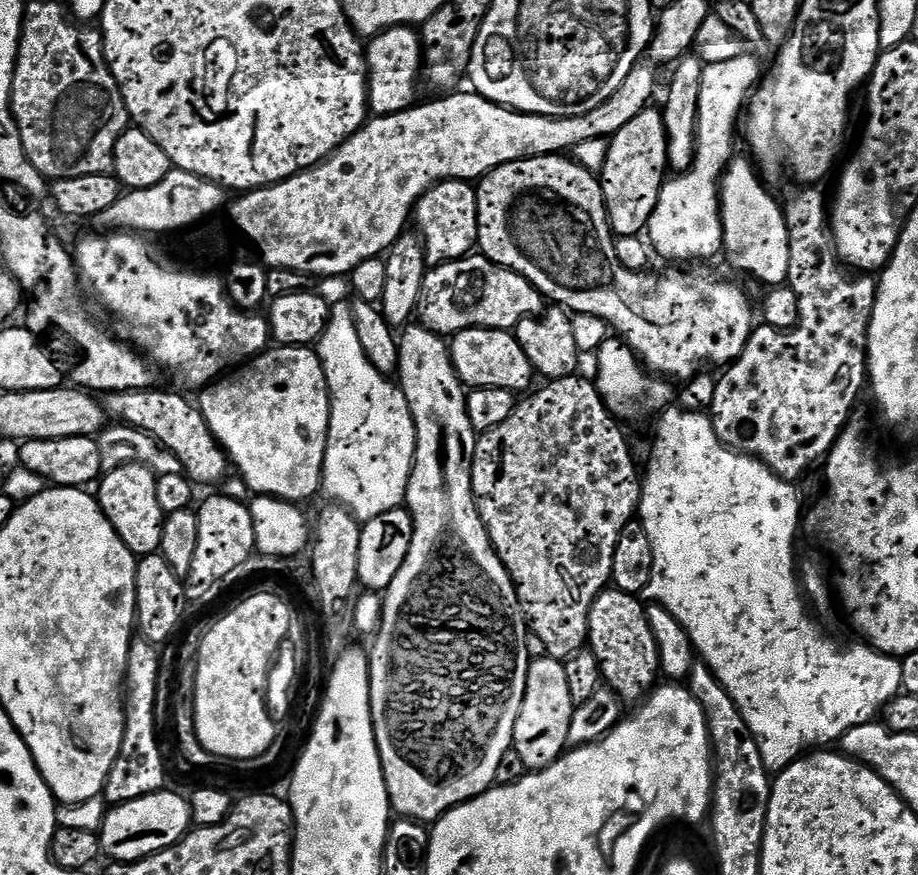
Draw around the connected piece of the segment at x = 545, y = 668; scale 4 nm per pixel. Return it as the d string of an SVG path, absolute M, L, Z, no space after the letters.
M550 656L533 659L528 665L526 690L522 710L518 710L518 722L514 722L512 746L528 770L539 770L550 766L569 747L570 718L573 702L570 685L566 683L563 663Z

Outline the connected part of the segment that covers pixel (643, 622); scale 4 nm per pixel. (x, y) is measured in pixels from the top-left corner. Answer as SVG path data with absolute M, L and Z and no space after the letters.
M605 590L588 615L588 644L600 663L603 683L624 702L643 701L649 689L657 683L656 676L660 672L658 646L650 630L645 605L638 601L630 593Z

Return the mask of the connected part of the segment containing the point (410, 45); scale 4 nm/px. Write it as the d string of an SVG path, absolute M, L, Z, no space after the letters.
M412 26L388 28L366 44L368 62L368 107L373 117L405 112L417 103L416 80L422 76L422 49L417 29Z

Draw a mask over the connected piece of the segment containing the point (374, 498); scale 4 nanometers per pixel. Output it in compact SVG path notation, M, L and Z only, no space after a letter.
M351 303L331 305L328 325L316 341L314 350L322 362L330 394L330 426L320 487L323 495L329 496L329 501L343 504L355 520L359 520L361 525L366 525L390 510L405 507L408 483L416 457L414 418L410 414L404 391L377 368L370 366L370 358L366 358L354 327Z

